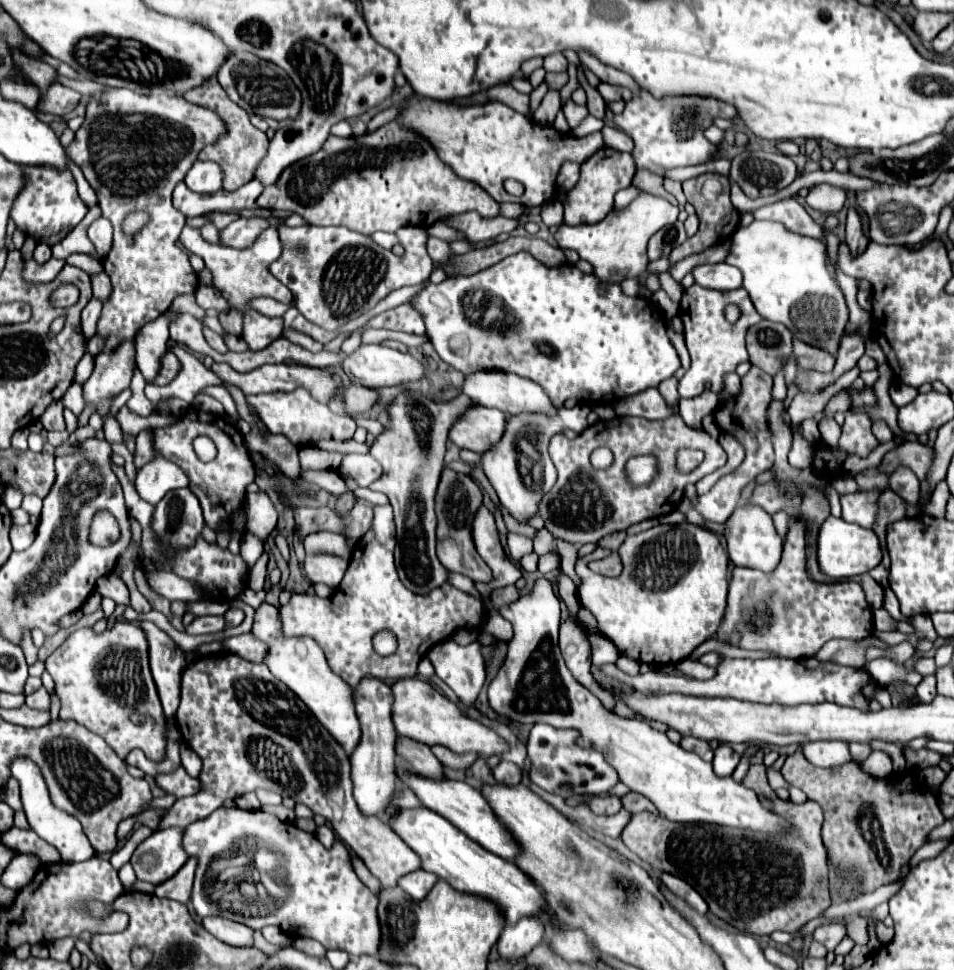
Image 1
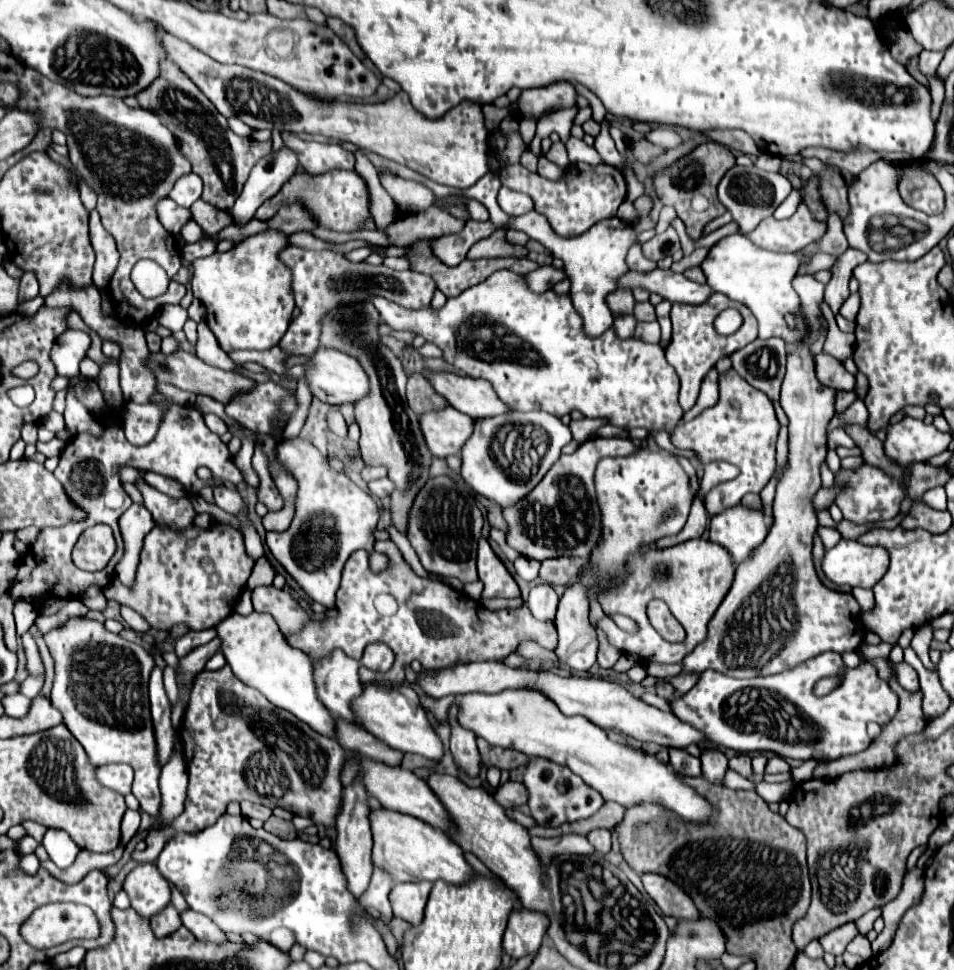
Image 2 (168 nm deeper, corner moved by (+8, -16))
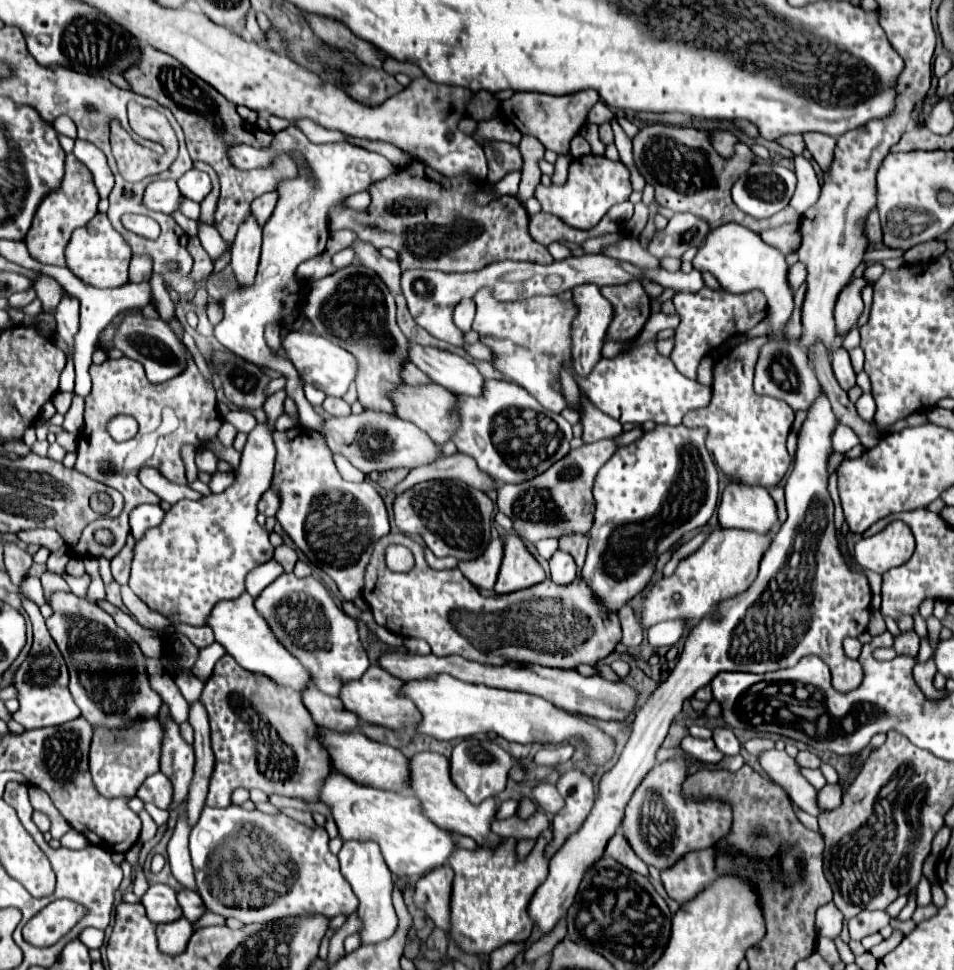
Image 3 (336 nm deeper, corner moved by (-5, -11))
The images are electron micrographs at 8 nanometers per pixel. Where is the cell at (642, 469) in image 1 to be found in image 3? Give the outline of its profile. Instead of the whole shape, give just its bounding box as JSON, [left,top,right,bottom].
[581,425,717,611]

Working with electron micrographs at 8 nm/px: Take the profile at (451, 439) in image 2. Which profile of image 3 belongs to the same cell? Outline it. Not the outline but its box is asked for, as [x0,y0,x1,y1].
[391,383,459,445]

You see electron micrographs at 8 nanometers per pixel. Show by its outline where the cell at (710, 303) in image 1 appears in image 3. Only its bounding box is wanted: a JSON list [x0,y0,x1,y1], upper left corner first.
[671,287,767,379]

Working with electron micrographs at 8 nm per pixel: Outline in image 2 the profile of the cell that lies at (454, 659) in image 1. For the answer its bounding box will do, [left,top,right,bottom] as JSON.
[448,706,480,776]

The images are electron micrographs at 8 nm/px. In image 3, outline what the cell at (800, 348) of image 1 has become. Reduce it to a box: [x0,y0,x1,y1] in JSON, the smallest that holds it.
[831,347,855,391]

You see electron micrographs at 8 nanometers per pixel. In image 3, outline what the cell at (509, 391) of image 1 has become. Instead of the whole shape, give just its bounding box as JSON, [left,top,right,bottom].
[411,343,483,395]

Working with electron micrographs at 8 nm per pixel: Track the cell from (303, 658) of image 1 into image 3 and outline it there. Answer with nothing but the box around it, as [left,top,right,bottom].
[207,593,313,693]

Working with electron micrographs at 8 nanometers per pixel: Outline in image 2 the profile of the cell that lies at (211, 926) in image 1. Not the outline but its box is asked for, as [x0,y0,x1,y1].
[182,910,228,944]

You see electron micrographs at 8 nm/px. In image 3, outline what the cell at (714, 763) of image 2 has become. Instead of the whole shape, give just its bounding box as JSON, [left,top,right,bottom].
[713,727,741,755]

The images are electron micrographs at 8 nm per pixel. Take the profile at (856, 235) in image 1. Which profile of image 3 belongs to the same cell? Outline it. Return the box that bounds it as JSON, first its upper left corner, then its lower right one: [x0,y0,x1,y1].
[835,279,867,335]

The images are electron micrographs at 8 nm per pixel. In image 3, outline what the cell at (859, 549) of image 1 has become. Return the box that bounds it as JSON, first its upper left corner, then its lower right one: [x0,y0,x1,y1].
[853,519,915,573]

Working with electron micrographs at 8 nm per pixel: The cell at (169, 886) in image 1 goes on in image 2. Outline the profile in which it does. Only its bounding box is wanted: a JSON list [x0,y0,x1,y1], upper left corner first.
[150,902,180,936]

